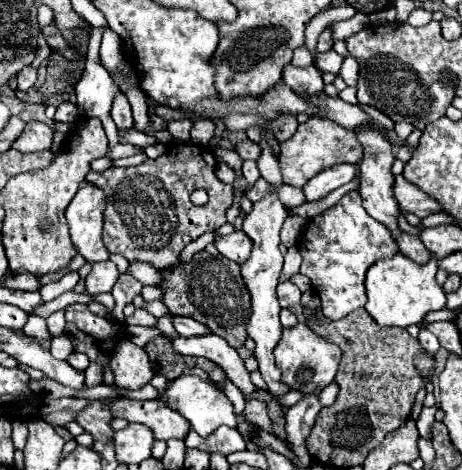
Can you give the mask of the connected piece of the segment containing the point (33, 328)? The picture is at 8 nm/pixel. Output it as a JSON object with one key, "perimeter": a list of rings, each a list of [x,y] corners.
{"perimeter":[[[31,314],[29,320],[27,320],[27,324],[25,324],[23,328],[27,328],[27,334],[29,334],[29,336],[35,336],[35,338],[51,338],[49,332],[47,332],[45,318],[41,318],[41,316]]]}

